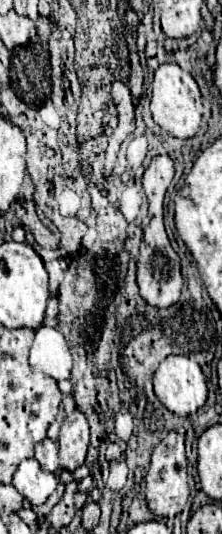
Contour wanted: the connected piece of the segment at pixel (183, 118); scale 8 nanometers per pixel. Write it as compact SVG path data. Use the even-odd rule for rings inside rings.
M164 63L156 69L154 81L152 81L152 101L150 101L150 111L154 121L160 125L162 131L166 131L172 137L178 139L188 139L194 137L200 129L202 121L203 105L200 97L200 89L194 81L194 77L184 71L176 63Z

